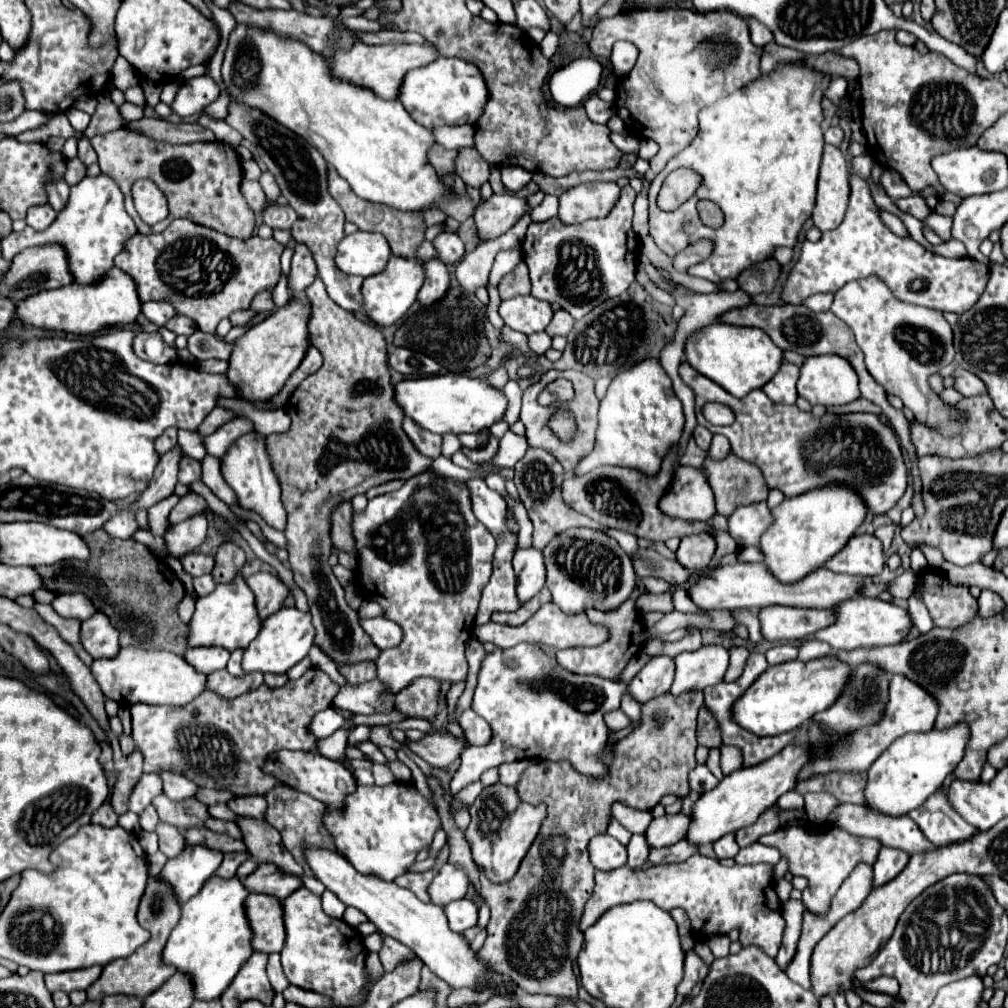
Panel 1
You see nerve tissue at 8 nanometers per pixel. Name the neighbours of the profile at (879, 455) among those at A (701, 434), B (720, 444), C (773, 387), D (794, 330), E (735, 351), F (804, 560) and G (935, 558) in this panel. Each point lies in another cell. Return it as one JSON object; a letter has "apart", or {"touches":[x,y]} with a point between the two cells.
{"A":{"touches":[706,427]},"B":{"touches":[727,439]},"C":{"touches":[773,400]},"D":{"touches":[897,437]},"E":{"touches":[712,380]},"F":{"touches":[833,484]},"G":"apart"}

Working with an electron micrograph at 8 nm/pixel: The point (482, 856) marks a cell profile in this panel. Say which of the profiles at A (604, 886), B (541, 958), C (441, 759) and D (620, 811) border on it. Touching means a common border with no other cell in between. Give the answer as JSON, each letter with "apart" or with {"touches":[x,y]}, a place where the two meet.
{"A":"apart","B":{"touches":[529,846]},"C":"apart","D":"apart"}

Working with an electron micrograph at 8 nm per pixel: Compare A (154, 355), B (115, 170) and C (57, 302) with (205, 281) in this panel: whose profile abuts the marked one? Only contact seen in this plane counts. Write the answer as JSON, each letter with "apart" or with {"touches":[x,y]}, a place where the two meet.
{"A":"apart","B":{"touches":[201,225]},"C":{"touches":[132,278]}}

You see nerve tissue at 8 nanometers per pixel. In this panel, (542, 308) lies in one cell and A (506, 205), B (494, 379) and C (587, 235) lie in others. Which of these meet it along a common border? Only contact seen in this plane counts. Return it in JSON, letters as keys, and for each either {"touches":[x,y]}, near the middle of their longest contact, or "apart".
{"A":"apart","B":"apart","C":{"touches":[540,299]}}

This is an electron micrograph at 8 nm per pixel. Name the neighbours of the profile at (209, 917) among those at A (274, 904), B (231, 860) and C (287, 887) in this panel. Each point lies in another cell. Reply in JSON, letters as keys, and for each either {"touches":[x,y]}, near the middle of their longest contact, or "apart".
{"A":{"touches":[249,923]},"B":{"touches":[224,877]},"C":{"touches":[245,886]}}

